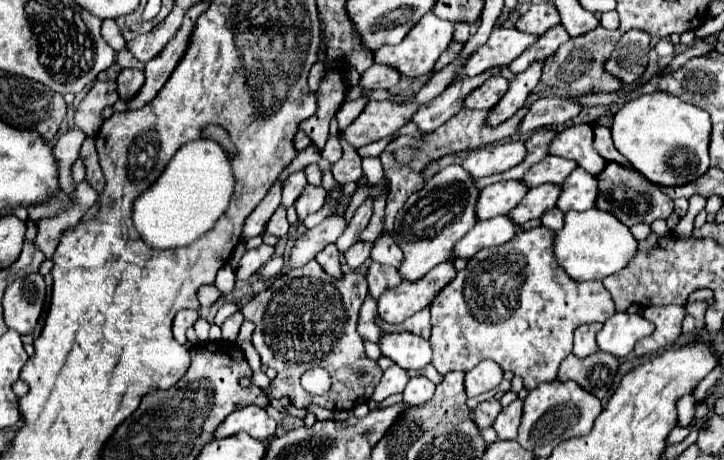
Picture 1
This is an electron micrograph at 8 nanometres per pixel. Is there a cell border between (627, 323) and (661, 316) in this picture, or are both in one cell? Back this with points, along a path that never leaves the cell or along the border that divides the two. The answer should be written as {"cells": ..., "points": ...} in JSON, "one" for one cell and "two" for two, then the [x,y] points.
{"cells":"two","points":[[633,351],[635,344],[640,339],[652,335],[655,329],[655,325],[651,321],[645,320],[642,315]]}

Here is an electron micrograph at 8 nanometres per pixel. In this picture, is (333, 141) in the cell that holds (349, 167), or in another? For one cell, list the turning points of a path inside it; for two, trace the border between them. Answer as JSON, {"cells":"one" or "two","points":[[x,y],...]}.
{"cells":"two","points":[[332,164],[336,163],[336,161],[339,161],[343,155],[342,144],[340,141],[341,136]]}

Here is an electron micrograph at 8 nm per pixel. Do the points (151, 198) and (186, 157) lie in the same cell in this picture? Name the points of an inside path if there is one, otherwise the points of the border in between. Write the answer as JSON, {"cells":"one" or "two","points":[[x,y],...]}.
{"cells":"one","points":[[173,181]]}

